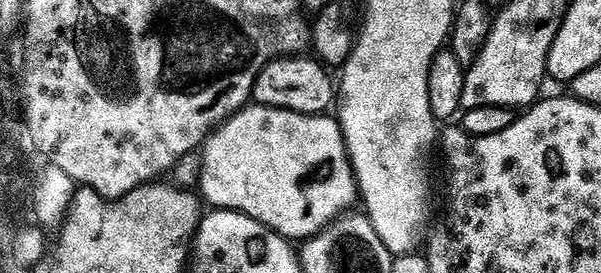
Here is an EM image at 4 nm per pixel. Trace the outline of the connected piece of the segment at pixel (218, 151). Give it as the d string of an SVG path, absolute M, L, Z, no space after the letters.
M244 107L218 128L201 148L202 198L206 202L208 199L212 208L248 215L288 241L314 240L318 231L326 232L340 216L350 212L360 194L347 143L343 140L343 128L334 118L327 118L331 117L326 114L299 115L296 111L281 111L278 107Z

